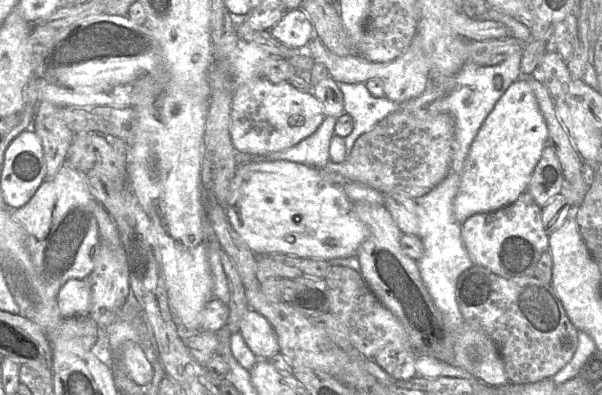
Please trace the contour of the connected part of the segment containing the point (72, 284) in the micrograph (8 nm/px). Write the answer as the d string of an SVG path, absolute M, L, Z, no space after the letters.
M70 279L59 290L57 301L63 317L88 316L91 288L87 279Z

